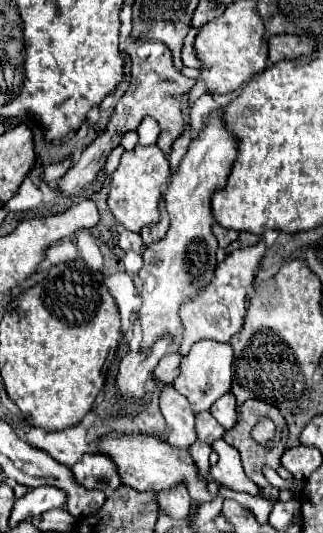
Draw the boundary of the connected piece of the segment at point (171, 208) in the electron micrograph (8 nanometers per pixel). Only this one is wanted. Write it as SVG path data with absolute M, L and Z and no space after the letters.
M217 117L205 125L205 129L193 139L187 155L183 157L179 169L171 173L169 183L165 185L165 205L171 219L167 235L147 245L143 251L143 267L139 271L141 279L141 299L143 305L139 309L139 323L143 329L141 351L153 347L161 337L169 337L173 345L181 343L183 323L179 319L179 307L197 297L203 287L207 287L213 279L217 261L217 239L211 233L213 215L211 215L211 195L217 189L223 189L227 183L227 175L231 171L231 163L235 159L235 137L225 129L223 121Z

